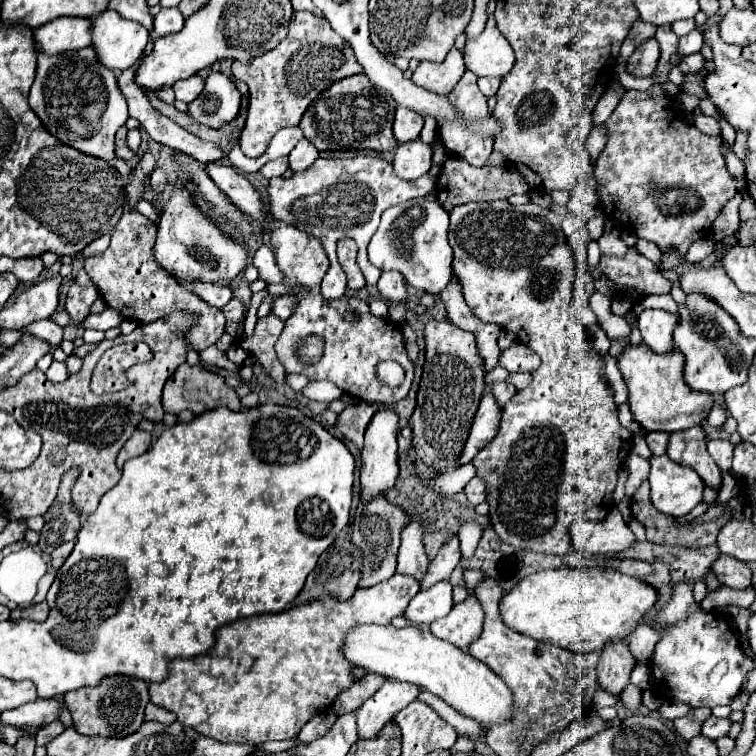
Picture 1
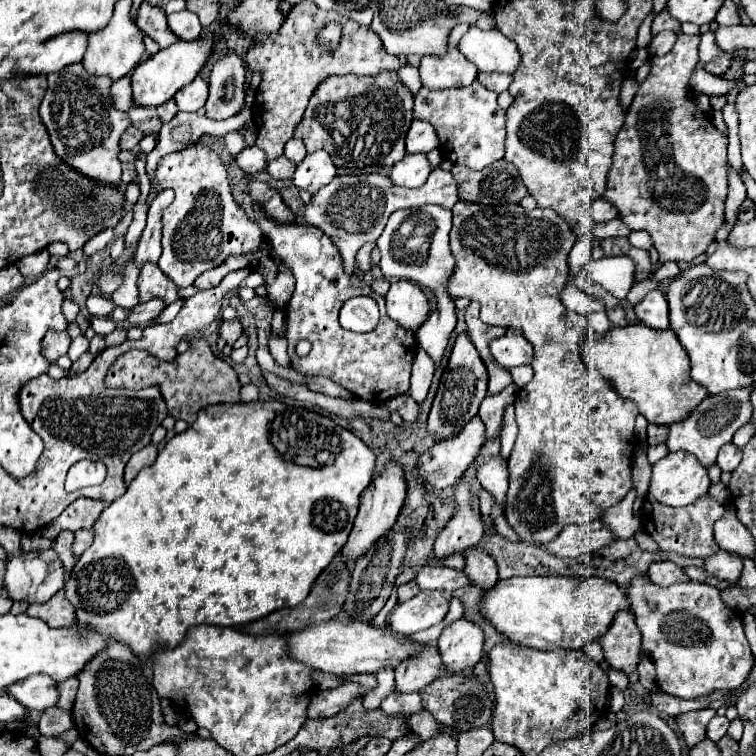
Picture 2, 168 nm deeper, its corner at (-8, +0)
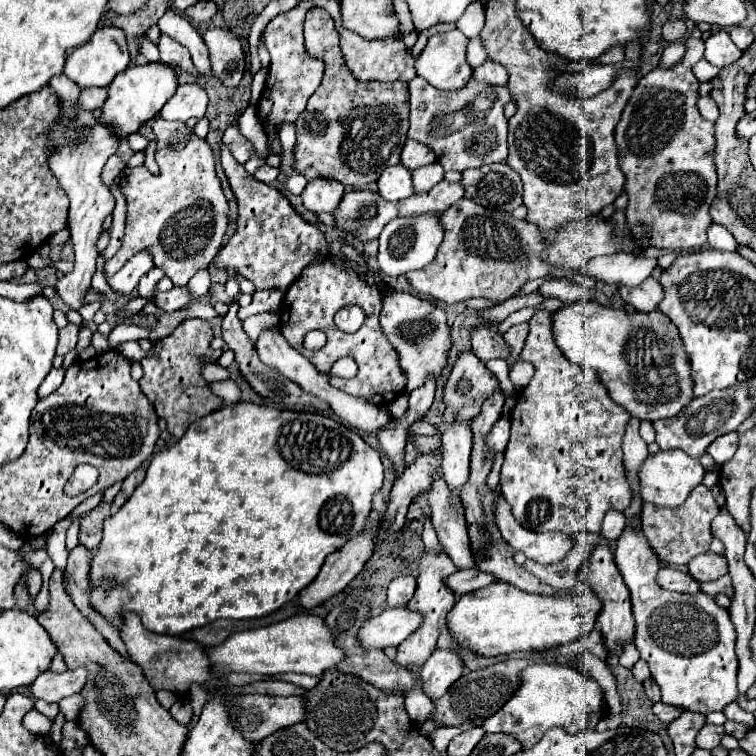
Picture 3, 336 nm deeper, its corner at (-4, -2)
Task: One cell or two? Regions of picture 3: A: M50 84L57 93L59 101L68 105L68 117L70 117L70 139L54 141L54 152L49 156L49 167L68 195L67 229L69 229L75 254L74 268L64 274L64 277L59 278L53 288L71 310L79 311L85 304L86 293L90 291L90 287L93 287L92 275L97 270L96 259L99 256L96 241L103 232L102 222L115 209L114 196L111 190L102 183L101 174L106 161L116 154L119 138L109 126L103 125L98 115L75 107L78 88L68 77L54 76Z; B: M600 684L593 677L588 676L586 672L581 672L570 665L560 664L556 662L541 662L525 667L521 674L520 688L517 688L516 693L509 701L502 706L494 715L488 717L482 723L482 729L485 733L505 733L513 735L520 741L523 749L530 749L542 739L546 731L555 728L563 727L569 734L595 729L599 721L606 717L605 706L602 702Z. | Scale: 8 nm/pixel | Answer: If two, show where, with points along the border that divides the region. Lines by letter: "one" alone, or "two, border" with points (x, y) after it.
A: one
B: one

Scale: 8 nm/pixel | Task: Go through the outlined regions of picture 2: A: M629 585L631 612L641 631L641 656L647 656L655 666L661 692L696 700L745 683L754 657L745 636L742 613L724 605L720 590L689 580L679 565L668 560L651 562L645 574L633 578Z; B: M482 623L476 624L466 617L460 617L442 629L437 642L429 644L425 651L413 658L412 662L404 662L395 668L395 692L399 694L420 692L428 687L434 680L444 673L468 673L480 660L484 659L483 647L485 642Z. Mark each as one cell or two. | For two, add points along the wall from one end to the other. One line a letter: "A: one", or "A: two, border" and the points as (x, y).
A: two, border (644, 574), (659, 586), (668, 586), (676, 582), (689, 580)
B: two, border (436, 643), (440, 657), (442, 671)

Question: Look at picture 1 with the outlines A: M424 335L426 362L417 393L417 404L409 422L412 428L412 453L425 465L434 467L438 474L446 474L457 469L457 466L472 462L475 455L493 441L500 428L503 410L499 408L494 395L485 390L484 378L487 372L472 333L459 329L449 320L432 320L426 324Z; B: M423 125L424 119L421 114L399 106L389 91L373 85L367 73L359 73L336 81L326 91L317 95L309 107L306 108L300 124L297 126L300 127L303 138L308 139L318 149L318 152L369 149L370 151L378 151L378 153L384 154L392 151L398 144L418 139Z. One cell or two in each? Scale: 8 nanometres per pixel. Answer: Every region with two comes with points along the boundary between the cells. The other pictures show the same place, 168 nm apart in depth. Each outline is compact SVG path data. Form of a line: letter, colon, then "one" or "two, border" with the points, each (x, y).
A: two, border (486, 392), (481, 397), (471, 419), (471, 425), (463, 449), (457, 458), (457, 465)
B: two, border (398, 105), (395, 109), (392, 123), (393, 137), (398, 143)

